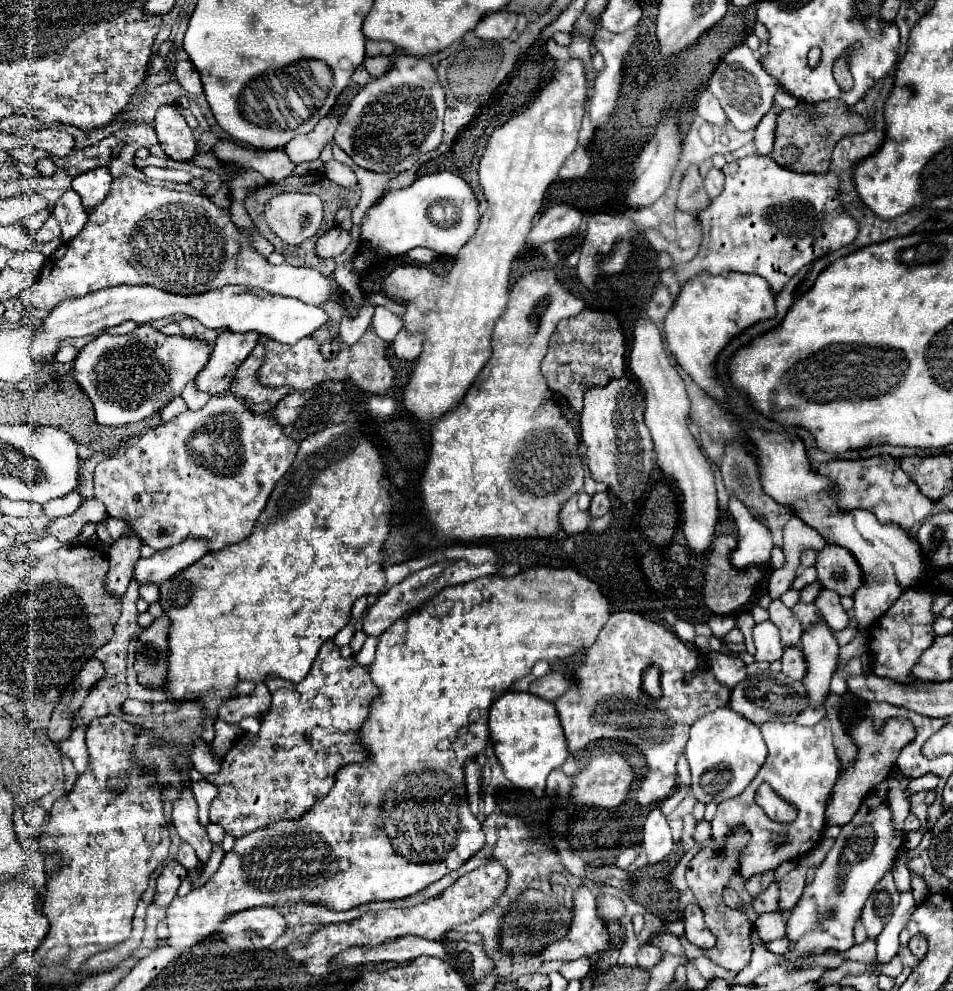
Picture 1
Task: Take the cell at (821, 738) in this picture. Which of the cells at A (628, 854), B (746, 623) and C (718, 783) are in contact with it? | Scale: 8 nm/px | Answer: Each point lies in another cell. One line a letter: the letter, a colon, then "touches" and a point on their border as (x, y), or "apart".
A: apart
B: apart
C: touches (757, 772)

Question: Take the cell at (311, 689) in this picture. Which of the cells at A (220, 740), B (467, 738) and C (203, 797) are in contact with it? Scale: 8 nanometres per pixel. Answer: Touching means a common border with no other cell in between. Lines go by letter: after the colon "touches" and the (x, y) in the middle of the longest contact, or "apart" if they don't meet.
A: touches (231, 746)
B: touches (337, 770)
C: touches (211, 803)

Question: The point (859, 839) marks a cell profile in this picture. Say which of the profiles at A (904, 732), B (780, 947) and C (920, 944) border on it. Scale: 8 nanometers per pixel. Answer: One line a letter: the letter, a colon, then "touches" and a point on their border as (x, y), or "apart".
A: touches (857, 808)
B: touches (790, 946)
C: apart

